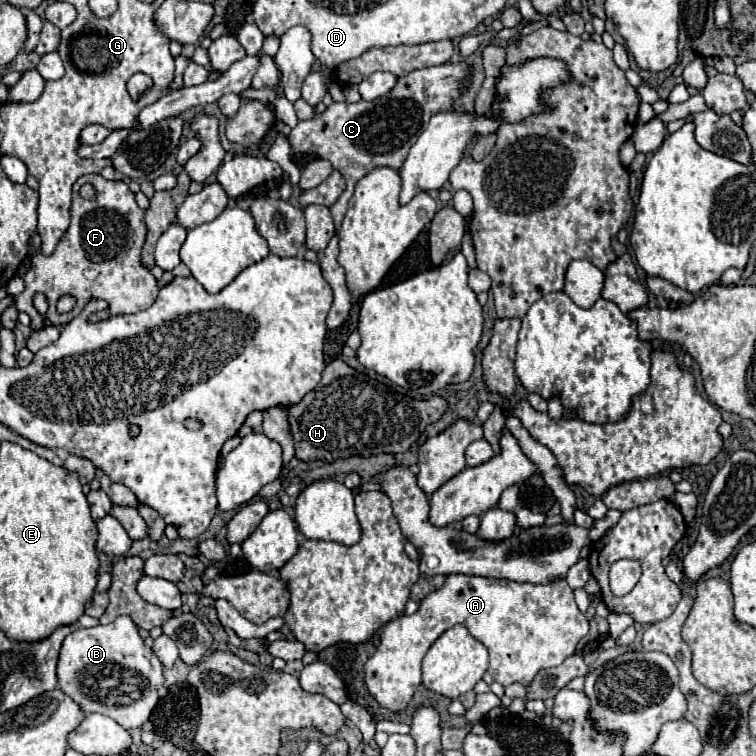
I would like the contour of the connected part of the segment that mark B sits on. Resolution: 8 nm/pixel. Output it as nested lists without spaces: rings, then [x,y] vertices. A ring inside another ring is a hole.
[[[118,616],[108,626],[78,628],[64,638],[58,660],[58,686],[70,694],[84,712],[98,712],[116,720],[122,728],[144,726],[158,704],[158,688],[164,684],[164,666],[146,648],[130,616]]]

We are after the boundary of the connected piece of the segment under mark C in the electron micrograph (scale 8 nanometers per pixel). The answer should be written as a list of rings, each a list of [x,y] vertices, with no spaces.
[[[444,62],[438,66],[412,70],[408,76],[402,76],[386,96],[372,102],[360,100],[356,104],[334,102],[320,118],[298,122],[298,126],[292,128],[288,142],[296,154],[314,154],[328,160],[346,180],[346,190],[330,208],[336,228],[340,228],[356,182],[372,172],[372,168],[392,168],[398,172],[410,146],[428,126],[430,116],[436,112],[450,112],[454,102],[470,88],[472,74],[474,66],[468,62]]]

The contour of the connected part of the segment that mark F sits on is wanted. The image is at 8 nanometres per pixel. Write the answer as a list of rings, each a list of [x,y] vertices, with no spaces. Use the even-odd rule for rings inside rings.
[[[98,174],[80,176],[74,184],[72,198],[72,222],[62,240],[56,246],[56,252],[50,258],[36,254],[32,258],[32,266],[24,276],[24,292],[16,298],[16,306],[20,312],[26,312],[32,318],[30,328],[40,330],[46,328],[46,320],[54,328],[64,328],[74,316],[82,312],[90,298],[104,298],[109,306],[106,310],[92,315],[91,323],[107,320],[120,314],[136,314],[150,304],[154,304],[158,296],[158,282],[150,274],[148,268],[140,262],[140,250],[146,238],[146,222],[144,210],[138,208],[134,194],[122,180],[104,180]],[[84,184],[92,184],[96,188],[96,198],[86,200],[80,196],[80,188]],[[36,292],[44,292],[50,308],[46,316],[40,316],[32,306],[32,296]],[[62,296],[76,298],[76,306],[66,312],[56,312],[56,302]]]

